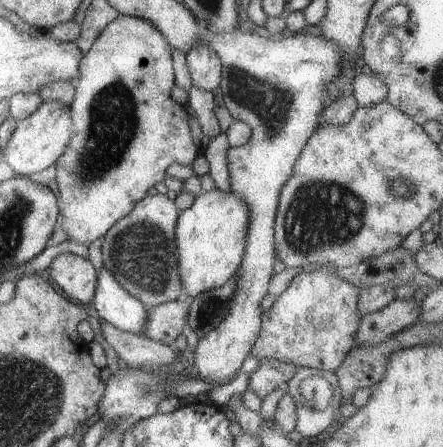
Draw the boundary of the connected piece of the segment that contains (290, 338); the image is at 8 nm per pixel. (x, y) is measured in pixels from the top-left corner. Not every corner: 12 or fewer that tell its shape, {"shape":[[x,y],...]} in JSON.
{"shape":[[325,265],[262,311],[249,355],[334,372],[360,289]]}

